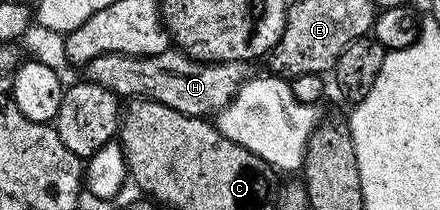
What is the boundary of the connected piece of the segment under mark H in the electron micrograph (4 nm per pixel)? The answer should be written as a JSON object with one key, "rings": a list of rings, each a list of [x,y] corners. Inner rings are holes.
{"rings":[[[170,47],[161,54],[148,57],[124,53],[101,55],[83,67],[83,75],[86,80],[113,91],[121,99],[144,97],[165,103],[165,107],[173,107],[173,111],[181,111],[190,117],[206,118],[218,114],[233,100],[243,82],[252,76],[251,68],[246,61],[196,61],[194,57]]]}

